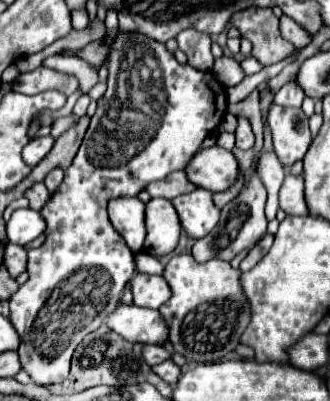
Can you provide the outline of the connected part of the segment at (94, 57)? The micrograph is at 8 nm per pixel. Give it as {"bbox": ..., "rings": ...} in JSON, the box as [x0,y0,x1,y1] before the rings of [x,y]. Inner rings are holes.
{"bbox":[64,41,108,65],"rings":[[[94,41],[94,43],[88,43],[82,49],[64,51],[64,55],[76,55],[76,57],[82,57],[84,61],[88,61],[92,65],[102,65],[104,55],[108,55],[108,45],[104,41]]]}

